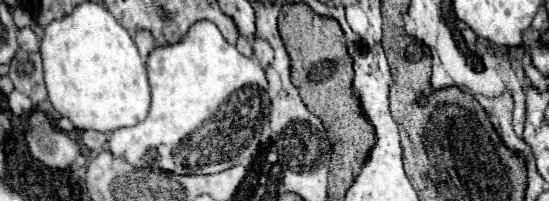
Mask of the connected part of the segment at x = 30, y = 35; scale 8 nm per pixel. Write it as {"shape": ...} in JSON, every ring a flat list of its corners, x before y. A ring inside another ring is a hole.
{"shape":[[30,27,21,28,17,36,19,46,25,52,37,52,39,50,39,38,35,36,35,32]]}

